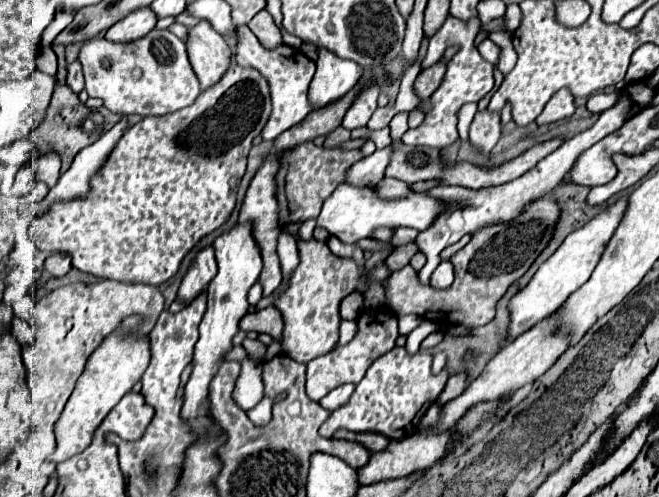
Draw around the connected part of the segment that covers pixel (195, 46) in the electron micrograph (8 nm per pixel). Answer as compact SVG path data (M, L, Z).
M200 20L188 30L186 52L202 90L210 88L210 84L216 84L216 80L222 78L232 56L226 42L208 20Z

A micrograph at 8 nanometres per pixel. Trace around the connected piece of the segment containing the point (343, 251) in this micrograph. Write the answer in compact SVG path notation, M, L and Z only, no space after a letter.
M330 236L328 238L328 246L330 246L330 250L336 254L336 256L340 256L340 258L352 258L360 268L364 266L364 250L360 250L356 244L344 244L340 238L336 238L336 236Z

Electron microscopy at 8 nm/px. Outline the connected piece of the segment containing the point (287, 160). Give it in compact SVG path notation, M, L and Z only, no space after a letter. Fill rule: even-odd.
M306 142L306 144L302 144L302 146L296 146L296 148L292 148L292 150L284 150L284 152L278 152L278 164L280 164L280 174L276 176L276 184L278 184L278 192L276 192L276 198L278 198L278 224L280 226L288 226L288 224L298 224L298 222L306 222L306 220L310 220L310 218L318 218L318 212L320 212L320 208L322 208L322 202L338 188L338 184L342 184L344 182L344 172L346 172L346 168L350 168L350 164L354 164L354 162L358 162L362 158L362 154L360 154L360 150L340 150L340 148L318 148L318 146L314 146L314 142ZM286 170L294 170L298 176L300 176L300 186L298 188L294 188L294 184L292 184L292 188L290 188L290 184L288 184L288 190L286 190L286 180L282 178L282 174L286 172Z

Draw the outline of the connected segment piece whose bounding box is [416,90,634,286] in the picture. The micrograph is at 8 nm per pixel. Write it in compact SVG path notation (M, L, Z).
M620 90L616 104L614 104L612 108L604 110L604 112L600 114L598 122L596 122L590 130L586 130L586 132L582 132L582 134L578 134L578 136L566 140L558 150L554 150L552 154L548 154L548 156L546 156L544 160L540 160L532 170L528 170L524 176L520 176L520 178L516 178L516 180L512 180L512 182L506 182L506 184L500 184L500 186L490 186L490 188L478 188L478 190L466 188L466 186L448 186L448 184L440 184L440 186L434 186L432 190L428 190L430 196L434 196L436 200L440 200L440 202L444 204L444 210L436 216L436 220L432 222L432 226L419 232L416 238L416 246L418 246L418 248L426 254L426 258L428 258L428 262L424 264L424 268L418 272L420 284L426 284L426 286L430 284L430 274L432 274L432 272L436 270L436 266L440 264L440 252L442 252L446 246L458 242L464 234L474 234L476 230L486 228L488 224L506 224L506 222L510 222L510 220L516 220L528 204L532 204L534 200L544 198L546 194L550 194L550 192L564 180L564 176L572 170L574 162L578 160L578 156L580 156L586 148L590 148L592 144L596 144L598 140L602 140L604 136L608 136L610 132L618 130L618 128L628 120L632 106L634 106L634 102L630 100L630 94L628 94L626 90Z

